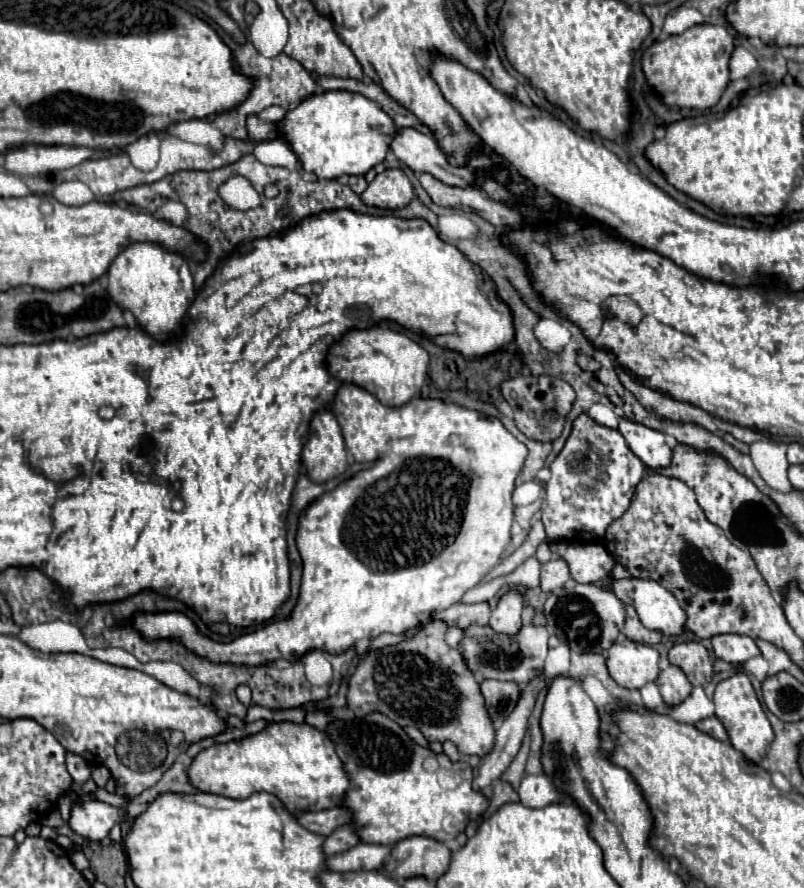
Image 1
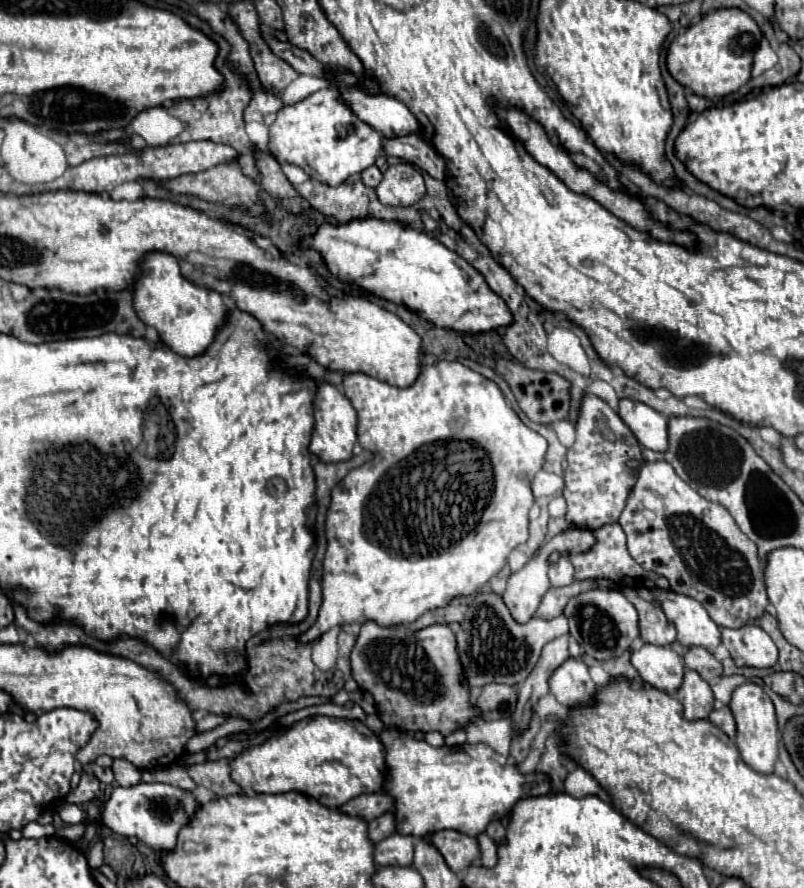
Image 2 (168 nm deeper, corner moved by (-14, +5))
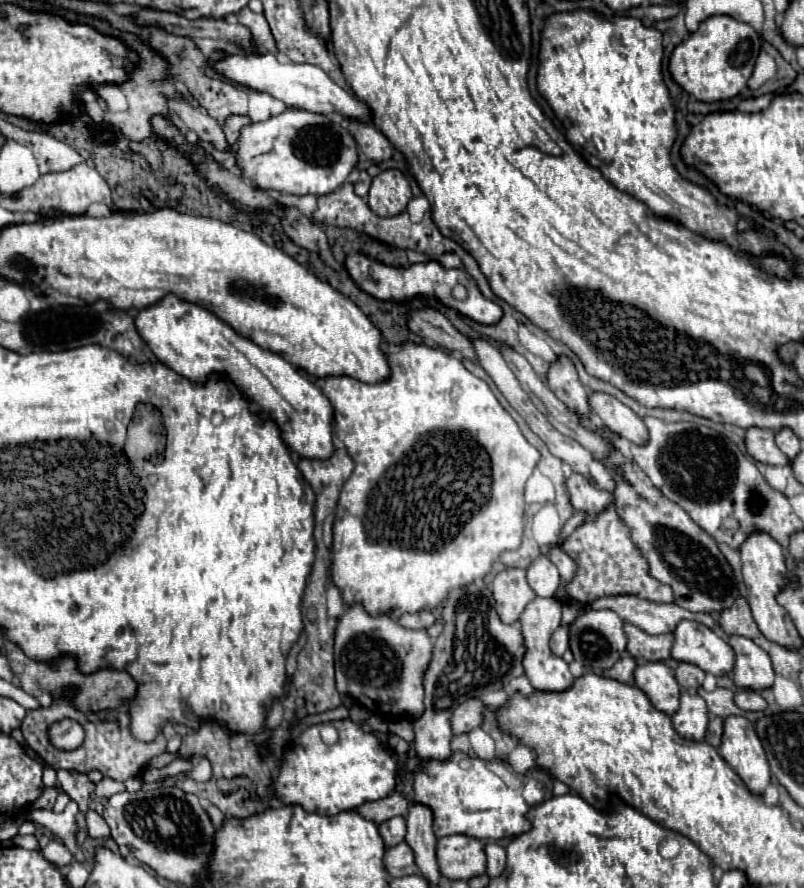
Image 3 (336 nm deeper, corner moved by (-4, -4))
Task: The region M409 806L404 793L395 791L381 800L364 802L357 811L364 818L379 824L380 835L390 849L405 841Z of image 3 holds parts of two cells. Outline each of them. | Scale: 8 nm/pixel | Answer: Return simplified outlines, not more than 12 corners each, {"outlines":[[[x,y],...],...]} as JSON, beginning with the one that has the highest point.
{"outlines":[[[395,791],[357,809],[364,818],[382,824],[407,817],[410,803]],[[395,816],[379,824],[388,849],[405,841],[407,817]]]}

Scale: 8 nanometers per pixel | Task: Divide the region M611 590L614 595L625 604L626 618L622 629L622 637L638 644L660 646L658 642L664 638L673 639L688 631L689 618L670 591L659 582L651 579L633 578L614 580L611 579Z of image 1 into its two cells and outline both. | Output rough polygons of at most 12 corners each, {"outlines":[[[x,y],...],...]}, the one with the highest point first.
{"outlines":[[[611,579],[648,630],[673,639],[689,618],[670,591],[651,579]],[[625,605],[622,637],[638,644],[660,646],[660,631],[648,630],[636,610]]]}

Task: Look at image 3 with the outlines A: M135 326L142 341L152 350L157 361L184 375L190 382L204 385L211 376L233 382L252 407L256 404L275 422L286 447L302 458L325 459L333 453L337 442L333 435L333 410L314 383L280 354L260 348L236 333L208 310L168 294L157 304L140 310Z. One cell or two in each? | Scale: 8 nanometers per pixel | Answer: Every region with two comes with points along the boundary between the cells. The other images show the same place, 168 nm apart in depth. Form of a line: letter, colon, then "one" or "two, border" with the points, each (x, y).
A: one

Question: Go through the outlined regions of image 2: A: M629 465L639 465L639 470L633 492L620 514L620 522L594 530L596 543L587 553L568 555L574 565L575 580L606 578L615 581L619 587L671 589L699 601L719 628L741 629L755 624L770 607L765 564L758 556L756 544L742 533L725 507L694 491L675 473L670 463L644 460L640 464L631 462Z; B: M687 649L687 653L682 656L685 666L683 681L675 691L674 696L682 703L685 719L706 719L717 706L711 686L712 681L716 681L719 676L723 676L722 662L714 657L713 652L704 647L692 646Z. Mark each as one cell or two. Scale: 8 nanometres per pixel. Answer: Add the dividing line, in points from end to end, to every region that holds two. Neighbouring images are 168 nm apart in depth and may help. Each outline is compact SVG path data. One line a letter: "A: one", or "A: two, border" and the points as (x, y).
A: two, border (620, 522), (629, 554), (647, 570), (660, 574), (668, 582), (669, 588)
B: two, border (685, 668), (695, 670), (711, 683)

